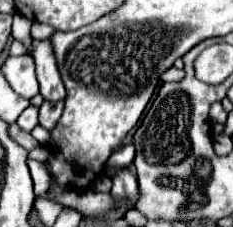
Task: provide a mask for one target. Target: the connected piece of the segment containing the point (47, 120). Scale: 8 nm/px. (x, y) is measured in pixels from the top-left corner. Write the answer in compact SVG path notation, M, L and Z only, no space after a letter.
M43 101L41 109L39 109L39 123L45 127L45 129L53 129L59 121L63 113L63 101L57 101L57 103L51 103L51 101Z

